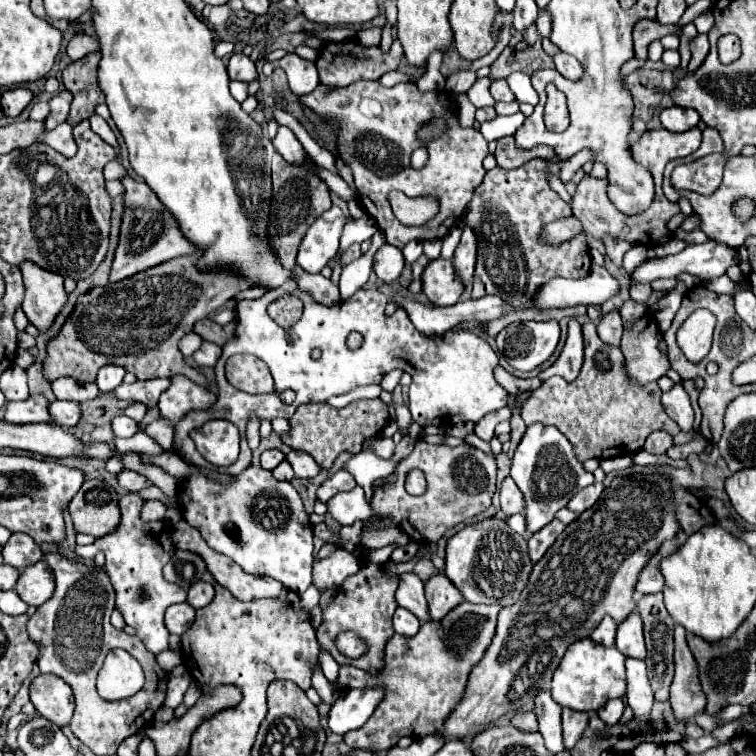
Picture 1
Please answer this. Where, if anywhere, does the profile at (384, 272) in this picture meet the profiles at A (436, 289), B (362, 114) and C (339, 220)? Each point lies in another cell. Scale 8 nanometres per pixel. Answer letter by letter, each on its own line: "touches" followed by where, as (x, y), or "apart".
A: apart
B: touches (394, 245)
C: apart

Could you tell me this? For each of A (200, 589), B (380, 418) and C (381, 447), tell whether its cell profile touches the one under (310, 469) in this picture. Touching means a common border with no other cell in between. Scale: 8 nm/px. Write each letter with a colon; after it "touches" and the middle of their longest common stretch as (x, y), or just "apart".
A: apart
B: touches (308, 454)
C: apart

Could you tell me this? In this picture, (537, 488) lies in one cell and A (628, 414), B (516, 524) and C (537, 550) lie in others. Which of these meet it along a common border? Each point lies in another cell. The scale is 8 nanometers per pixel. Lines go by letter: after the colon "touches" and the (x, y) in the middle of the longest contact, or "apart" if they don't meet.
A: touches (562, 434)
B: touches (526, 524)
C: touches (542, 527)

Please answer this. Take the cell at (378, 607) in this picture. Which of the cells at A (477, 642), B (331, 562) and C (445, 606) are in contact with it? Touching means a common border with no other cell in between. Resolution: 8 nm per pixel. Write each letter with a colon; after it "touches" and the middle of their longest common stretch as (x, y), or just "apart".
A: touches (366, 669)
B: touches (352, 575)
C: apart

